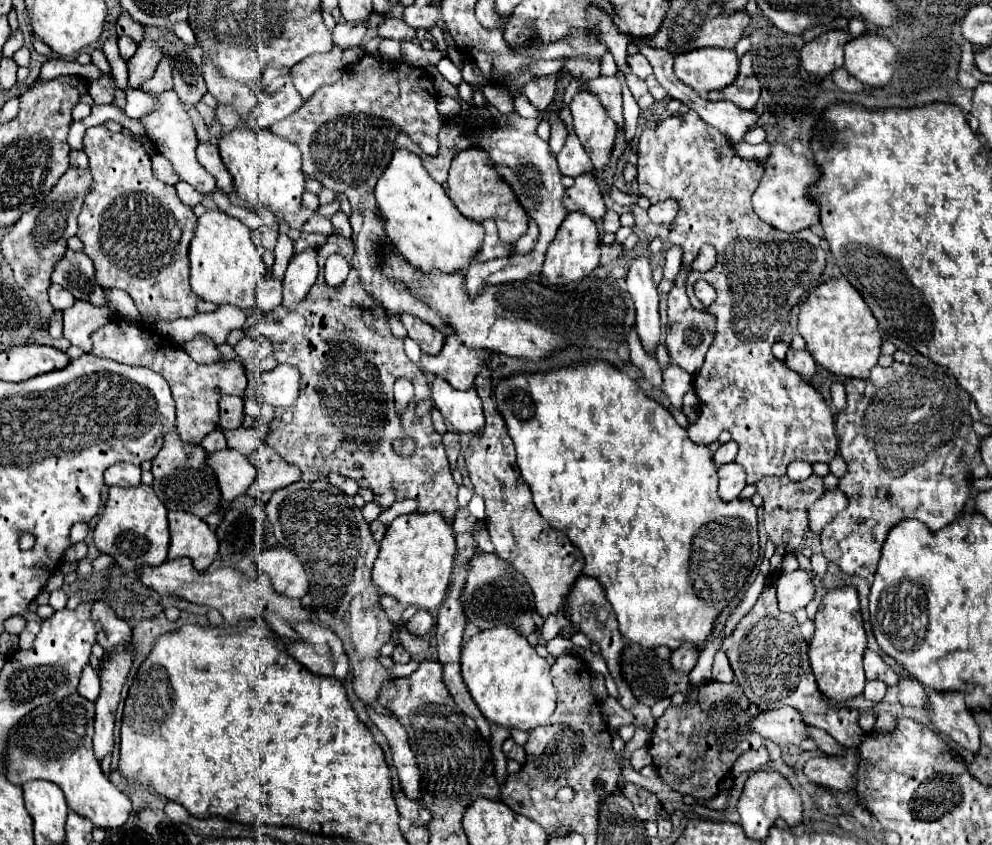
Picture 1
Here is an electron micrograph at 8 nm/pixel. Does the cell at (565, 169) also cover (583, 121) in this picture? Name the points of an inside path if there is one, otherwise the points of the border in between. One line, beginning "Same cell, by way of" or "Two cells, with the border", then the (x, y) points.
Two cells, with the border (570, 105), (572, 118), (574, 118), (574, 132), (580, 139), (584, 150), (592, 159), (596, 170)

